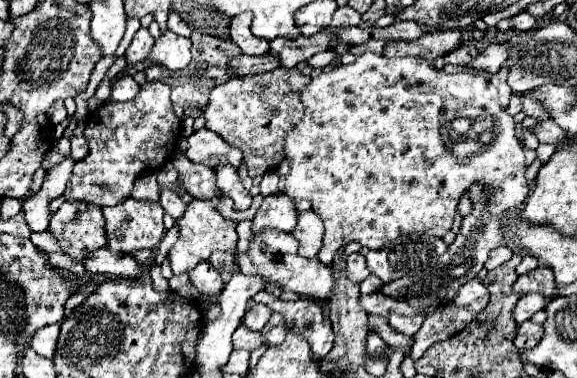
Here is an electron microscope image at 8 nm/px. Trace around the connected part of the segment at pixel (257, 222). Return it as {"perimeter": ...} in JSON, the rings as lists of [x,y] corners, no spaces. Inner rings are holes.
{"perimeter":[[[268,195],[252,219],[252,233],[260,235],[260,231],[268,227],[276,227],[280,231],[290,233],[296,227],[296,209],[288,195],[276,197]]]}

